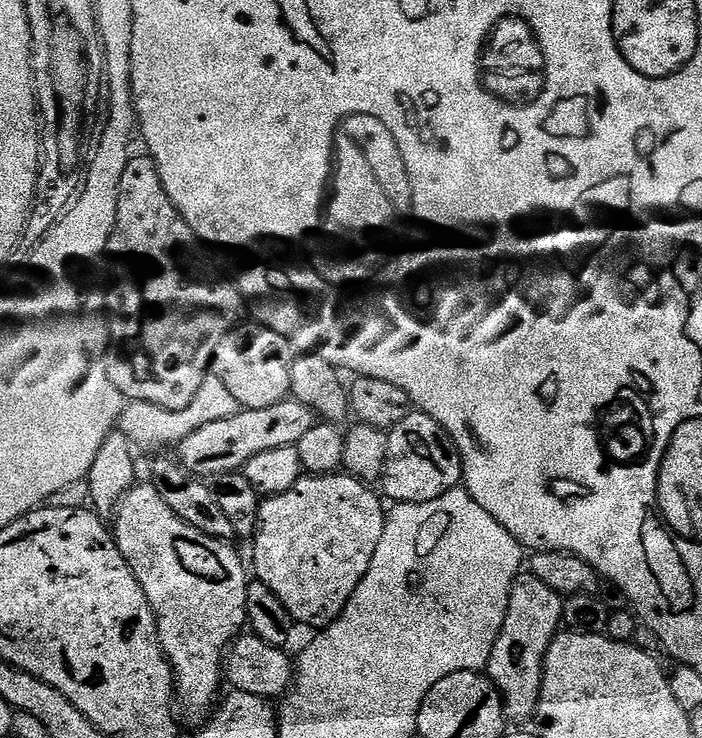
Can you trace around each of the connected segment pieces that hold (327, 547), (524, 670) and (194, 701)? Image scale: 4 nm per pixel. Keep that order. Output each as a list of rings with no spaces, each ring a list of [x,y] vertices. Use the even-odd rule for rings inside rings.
[[[305,474],[297,484],[290,486],[290,490],[261,499],[258,530],[250,544],[250,564],[255,579],[278,594],[282,606],[286,606],[297,625],[309,624],[312,630],[327,628],[340,617],[346,602],[350,602],[354,590],[358,590],[366,570],[370,570],[374,550],[378,550],[378,542],[382,542],[385,515],[386,504],[381,493],[364,481],[347,474]]]
[[[530,574],[516,577],[510,590],[504,625],[498,634],[498,642],[494,642],[486,669],[488,679],[504,699],[504,715],[509,721],[531,721],[535,717],[542,690],[544,659],[553,638],[561,631],[563,618],[564,600],[550,590],[546,582]]]
[[[137,483],[136,487],[125,494],[124,501],[116,509],[116,545],[118,550],[122,550],[122,558],[126,558],[126,562],[134,570],[150,602],[152,613],[156,616],[156,632],[160,636],[164,657],[172,663],[174,669],[179,703],[185,704],[192,712],[208,714],[213,711],[221,695],[220,680],[222,684],[225,679],[225,655],[232,641],[245,631],[248,623],[246,590],[250,583],[250,572],[246,567],[245,557],[244,560],[240,557],[235,543],[219,540],[210,534],[202,534],[202,530],[190,526],[190,522],[182,522],[182,518],[178,518],[174,510],[166,506],[155,483],[147,483]]]

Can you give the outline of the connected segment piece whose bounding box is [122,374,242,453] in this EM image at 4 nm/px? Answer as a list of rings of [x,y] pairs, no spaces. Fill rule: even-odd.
[[[209,374],[204,379],[202,390],[194,394],[194,402],[182,410],[166,410],[162,406],[153,404],[142,404],[139,402],[128,402],[124,405],[122,417],[122,431],[126,434],[128,441],[137,449],[145,448],[146,451],[155,453],[164,450],[167,444],[178,446],[194,430],[202,430],[202,426],[210,426],[210,422],[222,422],[222,418],[230,418],[236,412],[241,411],[237,399],[226,390],[225,383],[220,382],[216,376]],[[155,448],[160,448],[156,449]]]

